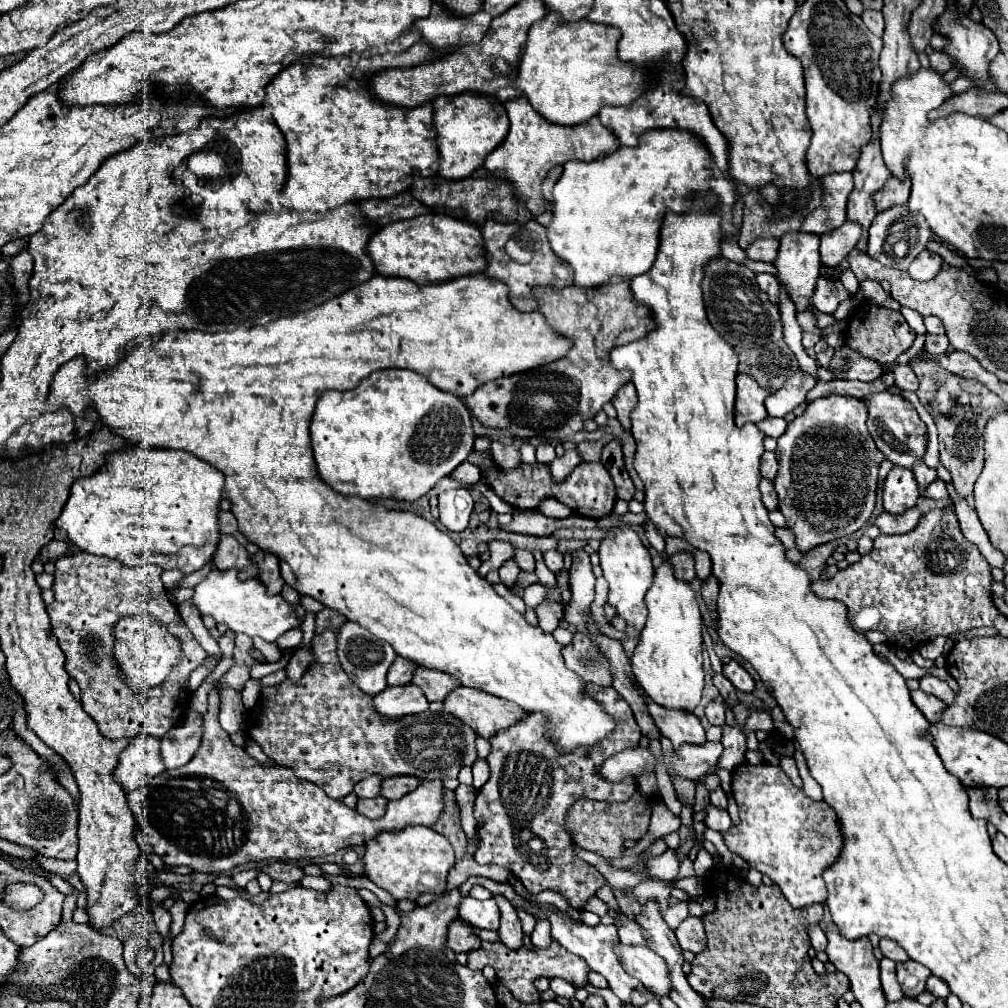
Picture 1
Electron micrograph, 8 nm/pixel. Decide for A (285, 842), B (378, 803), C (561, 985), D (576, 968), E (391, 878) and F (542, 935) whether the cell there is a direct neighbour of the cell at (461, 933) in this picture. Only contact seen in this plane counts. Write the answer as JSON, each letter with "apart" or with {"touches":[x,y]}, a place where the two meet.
{"A":"apart","B":"apart","C":"apart","D":{"touches":[475,949]},"E":"apart","F":"apart"}

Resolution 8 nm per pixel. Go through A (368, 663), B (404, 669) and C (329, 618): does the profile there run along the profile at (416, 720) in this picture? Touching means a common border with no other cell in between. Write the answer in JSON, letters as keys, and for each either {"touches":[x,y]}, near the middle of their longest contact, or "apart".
{"A":{"touches":[346,673]},"B":"apart","C":{"touches":[324,631]}}

